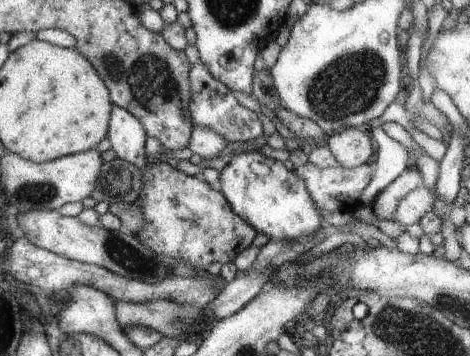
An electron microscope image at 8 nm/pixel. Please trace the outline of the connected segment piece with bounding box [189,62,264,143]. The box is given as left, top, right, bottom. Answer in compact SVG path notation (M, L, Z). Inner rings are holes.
M204 63L193 65L189 72L189 83L191 90L189 111L196 127L212 129L216 134L224 137L227 143L238 140L254 141L264 134L262 123L256 113L240 105L232 90L223 82L216 80Z

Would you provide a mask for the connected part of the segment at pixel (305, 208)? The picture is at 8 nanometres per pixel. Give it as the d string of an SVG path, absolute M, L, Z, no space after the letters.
M236 153L227 166L219 172L219 192L224 195L231 209L249 222L259 233L266 234L272 241L301 239L315 235L324 226L322 213L316 208L306 183L298 175L286 169L283 162L263 155L262 153Z

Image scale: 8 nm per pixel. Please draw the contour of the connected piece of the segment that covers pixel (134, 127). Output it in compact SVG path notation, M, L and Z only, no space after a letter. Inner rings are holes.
M113 105L109 116L107 138L118 157L131 162L135 167L144 168L148 164L145 142L148 138L141 120L122 107Z

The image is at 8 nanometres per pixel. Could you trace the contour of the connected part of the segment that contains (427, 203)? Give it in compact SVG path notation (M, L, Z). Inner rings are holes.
M425 186L409 192L399 203L395 212L395 222L408 226L419 220L431 211L434 206L435 190Z

